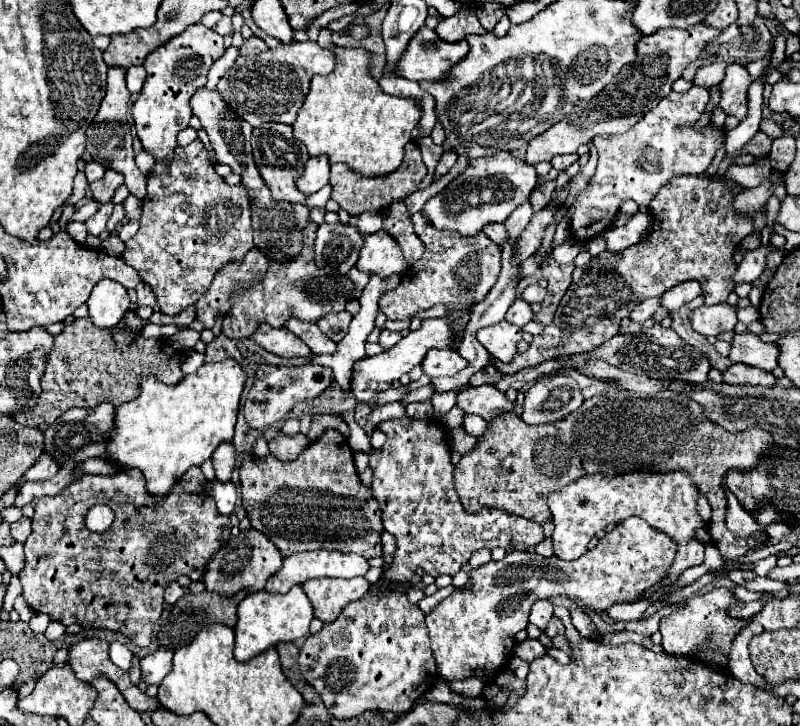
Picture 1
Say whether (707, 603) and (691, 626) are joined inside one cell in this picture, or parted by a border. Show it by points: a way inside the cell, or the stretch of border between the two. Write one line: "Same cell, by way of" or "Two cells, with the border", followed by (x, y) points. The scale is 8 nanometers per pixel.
Same cell, by way of (699, 615)

